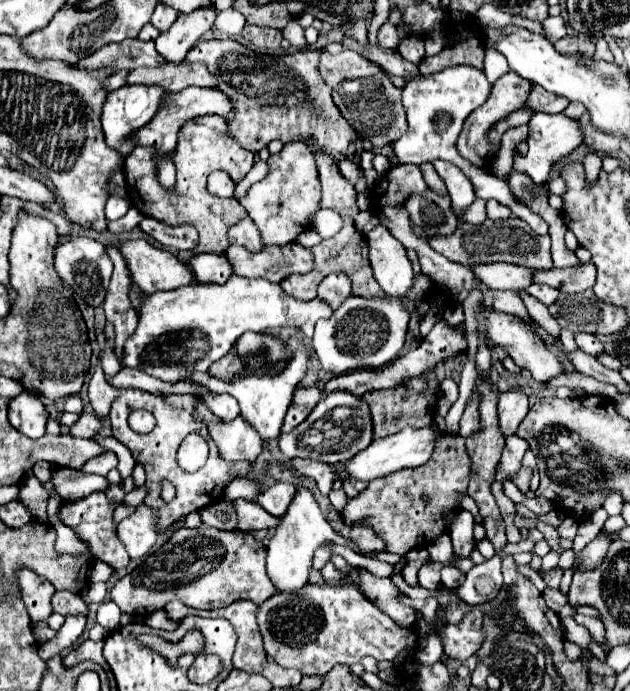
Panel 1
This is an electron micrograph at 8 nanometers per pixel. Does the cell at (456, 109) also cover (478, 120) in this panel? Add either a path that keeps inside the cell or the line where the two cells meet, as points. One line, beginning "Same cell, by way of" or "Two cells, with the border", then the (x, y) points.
Two cells, with the border (491, 86), (488, 99), (468, 116), (457, 141), (458, 152), (460, 156), (464, 157), (464, 160), (468, 160), (476, 168), (491, 172)

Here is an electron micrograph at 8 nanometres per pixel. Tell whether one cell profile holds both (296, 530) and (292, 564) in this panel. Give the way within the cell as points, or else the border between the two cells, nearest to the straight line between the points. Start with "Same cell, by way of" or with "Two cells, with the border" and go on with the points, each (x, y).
Same cell, by way of (304, 547)

